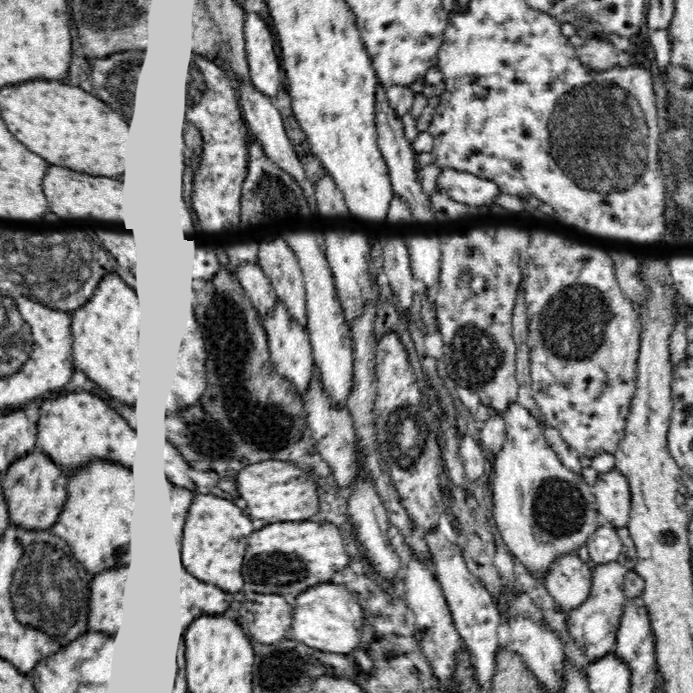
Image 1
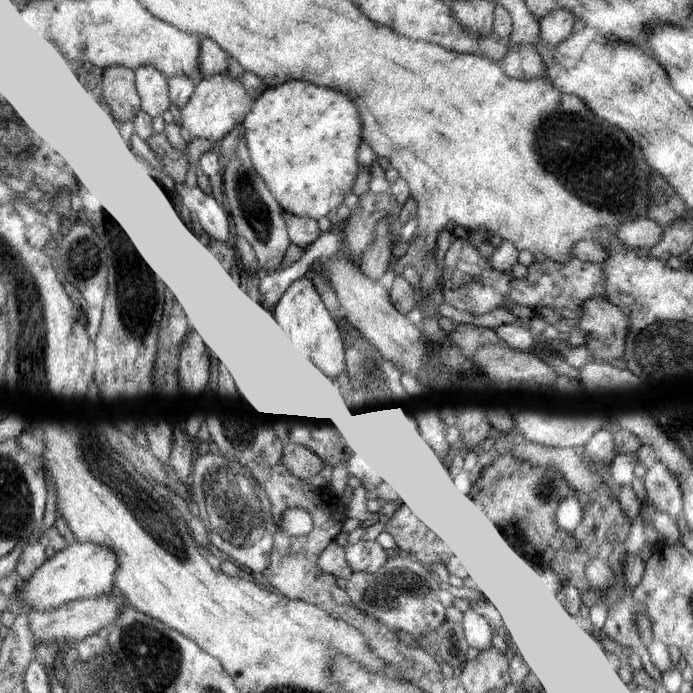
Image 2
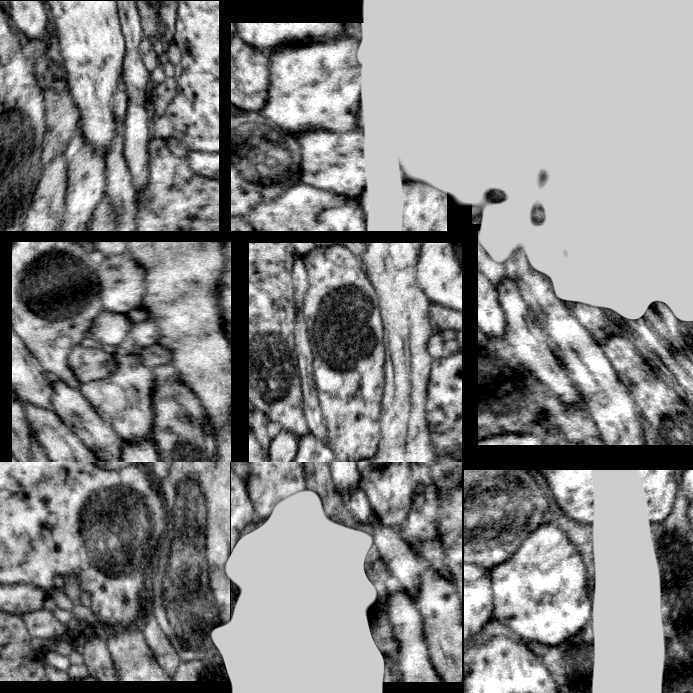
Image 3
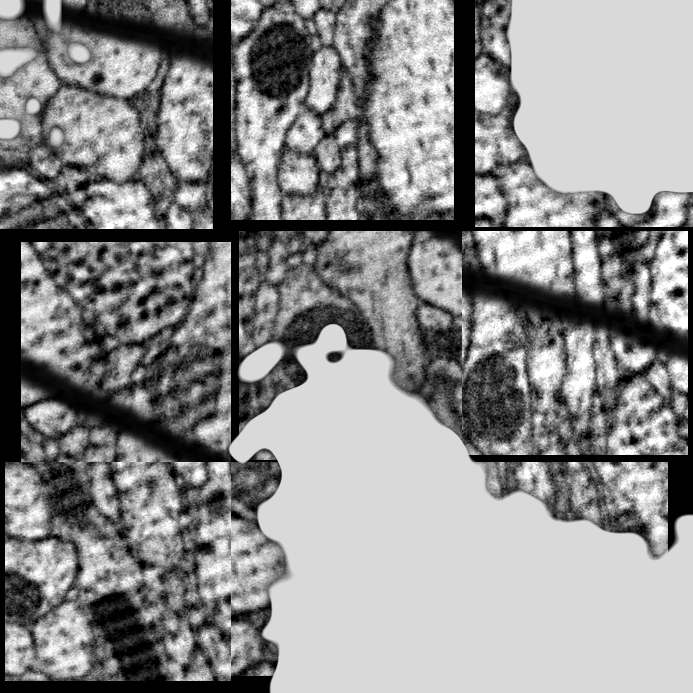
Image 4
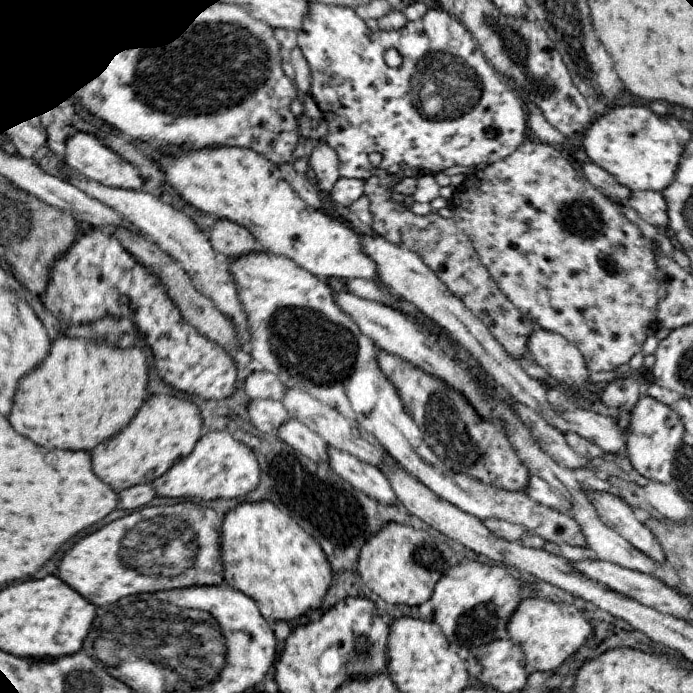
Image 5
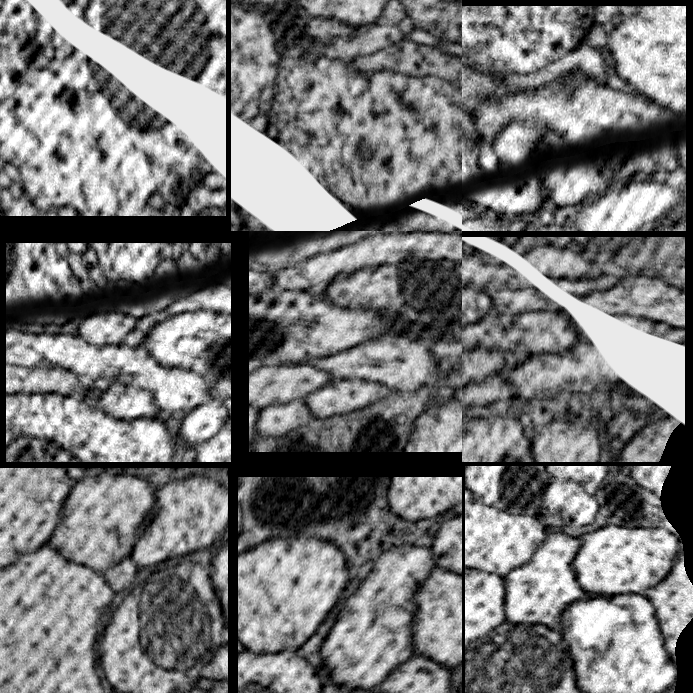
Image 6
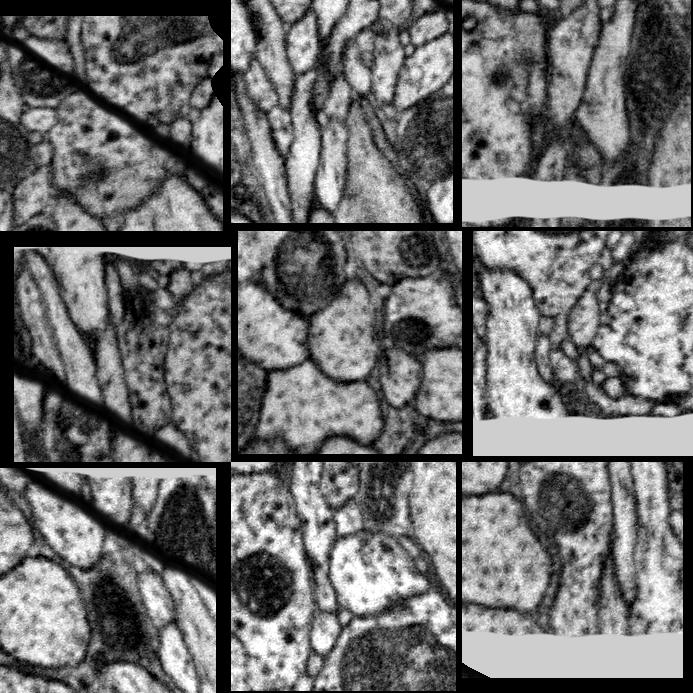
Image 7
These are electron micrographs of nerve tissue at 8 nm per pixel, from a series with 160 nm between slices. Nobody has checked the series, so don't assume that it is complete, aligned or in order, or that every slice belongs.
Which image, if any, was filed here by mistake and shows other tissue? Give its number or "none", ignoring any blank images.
2

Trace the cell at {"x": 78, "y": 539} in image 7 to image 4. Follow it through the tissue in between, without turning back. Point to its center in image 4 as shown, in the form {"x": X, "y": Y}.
{"x": 125, "y": 216}

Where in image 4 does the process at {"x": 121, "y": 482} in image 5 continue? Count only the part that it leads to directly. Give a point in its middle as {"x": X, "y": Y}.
{"x": 100, "y": 136}

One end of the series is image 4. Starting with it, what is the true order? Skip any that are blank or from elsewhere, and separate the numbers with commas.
4, 3, 1, 6, 5, 7

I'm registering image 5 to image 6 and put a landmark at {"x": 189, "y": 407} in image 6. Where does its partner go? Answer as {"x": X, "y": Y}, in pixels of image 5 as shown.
{"x": 247, "y": 359}

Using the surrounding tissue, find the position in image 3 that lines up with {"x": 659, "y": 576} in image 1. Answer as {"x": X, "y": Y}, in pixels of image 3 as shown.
{"x": 195, "y": 347}

